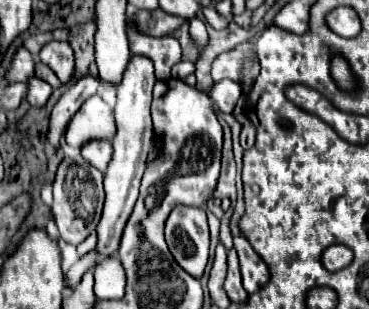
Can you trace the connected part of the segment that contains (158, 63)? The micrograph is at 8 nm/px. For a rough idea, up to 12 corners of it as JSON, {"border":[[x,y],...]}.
{"border":[[129,23],[131,53],[147,55],[159,81],[181,61],[179,41],[147,37]]}

